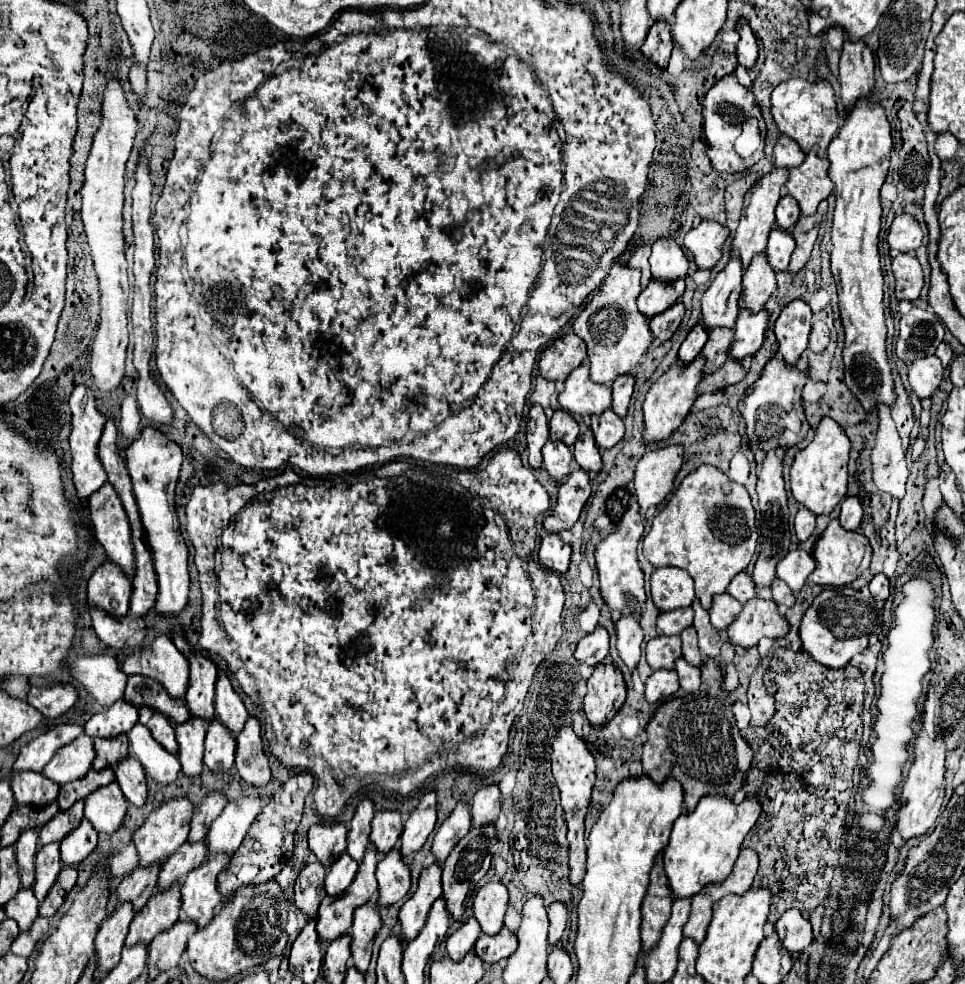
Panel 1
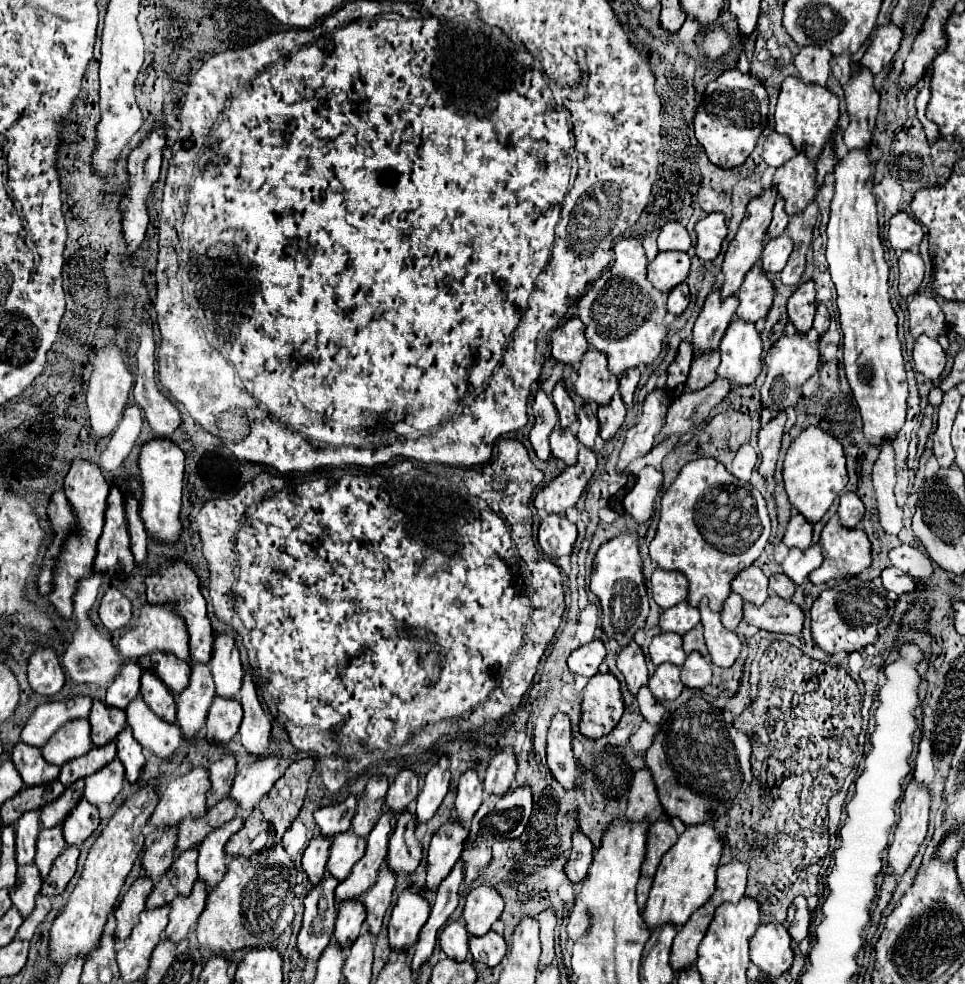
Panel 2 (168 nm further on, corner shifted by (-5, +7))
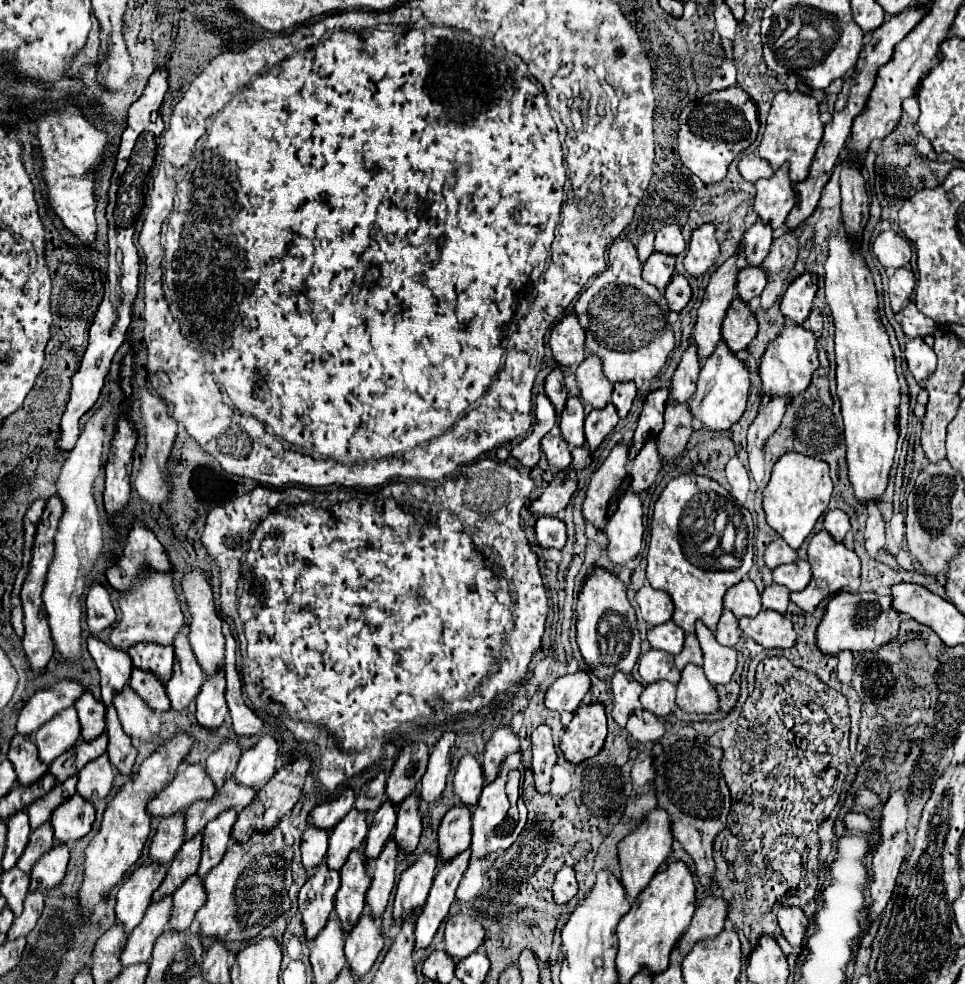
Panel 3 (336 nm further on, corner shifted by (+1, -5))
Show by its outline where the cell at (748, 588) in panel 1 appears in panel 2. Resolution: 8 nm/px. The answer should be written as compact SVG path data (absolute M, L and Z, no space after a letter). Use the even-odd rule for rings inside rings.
M749 566L745 572L739 572L731 582L733 592L737 592L745 602L763 604L767 598L767 578L759 566Z

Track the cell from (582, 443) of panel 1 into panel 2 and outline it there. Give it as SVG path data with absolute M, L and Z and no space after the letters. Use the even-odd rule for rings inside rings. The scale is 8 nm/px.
M589 404L581 406L581 410L577 412L577 420L579 420L579 430L577 430L579 442L587 448L593 448L595 438L599 436L599 422L597 416L591 412Z

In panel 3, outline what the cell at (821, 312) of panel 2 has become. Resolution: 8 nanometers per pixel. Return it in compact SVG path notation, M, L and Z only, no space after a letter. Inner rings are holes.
M813 308L811 310L811 314L809 314L807 322L805 322L805 328L811 330L815 336L821 334L821 330L823 330L823 316L821 316L821 310L819 308Z

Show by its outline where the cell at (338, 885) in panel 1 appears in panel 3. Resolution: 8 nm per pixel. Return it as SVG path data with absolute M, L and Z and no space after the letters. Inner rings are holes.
M355 808L329 832L329 850L325 862L331 870L341 870L353 850L361 850L367 836L367 820Z

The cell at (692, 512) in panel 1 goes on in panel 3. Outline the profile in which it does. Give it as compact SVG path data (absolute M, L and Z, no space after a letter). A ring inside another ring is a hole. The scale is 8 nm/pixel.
M699 474L673 478L655 502L651 520L651 542L647 552L647 580L653 588L663 590L675 604L673 620L685 632L695 630L695 622L703 620L709 630L717 630L723 612L725 592L743 580L749 572L725 572L697 564L697 546L715 534L713 522L729 492L715 480Z

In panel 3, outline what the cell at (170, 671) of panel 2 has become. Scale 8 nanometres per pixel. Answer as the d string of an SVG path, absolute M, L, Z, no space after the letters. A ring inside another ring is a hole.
M139 644L129 652L133 666L145 672L153 672L163 682L173 676L173 648L159 648L157 644Z

